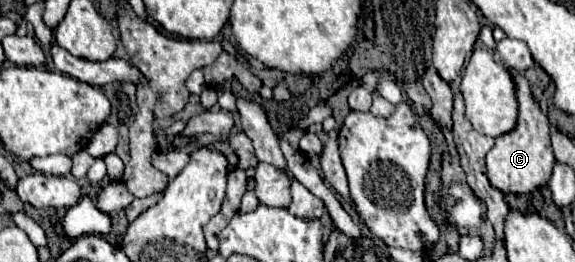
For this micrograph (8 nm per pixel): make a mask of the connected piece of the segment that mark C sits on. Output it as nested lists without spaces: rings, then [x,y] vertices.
[[[514,71],[512,75],[516,81],[516,97],[520,103],[518,125],[514,131],[496,137],[494,147],[486,155],[488,179],[502,193],[532,193],[534,189],[540,189],[548,183],[552,175],[552,167],[556,163],[550,147],[550,123],[548,117],[540,111],[538,103],[534,103],[528,79],[518,71]]]

